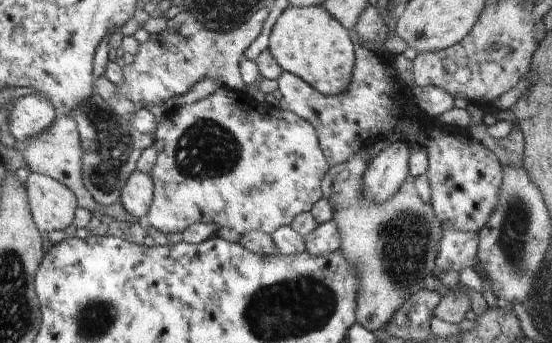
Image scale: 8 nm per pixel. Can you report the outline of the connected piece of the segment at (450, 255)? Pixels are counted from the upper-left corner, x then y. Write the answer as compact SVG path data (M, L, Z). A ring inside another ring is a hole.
M451 227L443 229L436 265L441 270L454 270L459 273L469 267L473 268L478 256L478 235Z

